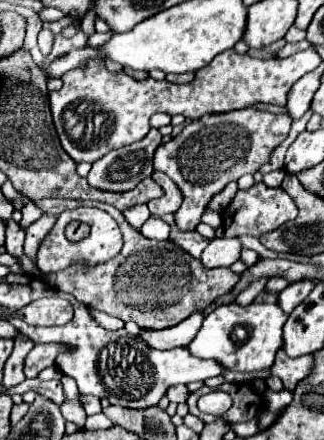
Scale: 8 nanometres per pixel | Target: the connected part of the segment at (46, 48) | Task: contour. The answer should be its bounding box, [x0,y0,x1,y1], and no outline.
[38,28,54,56]

